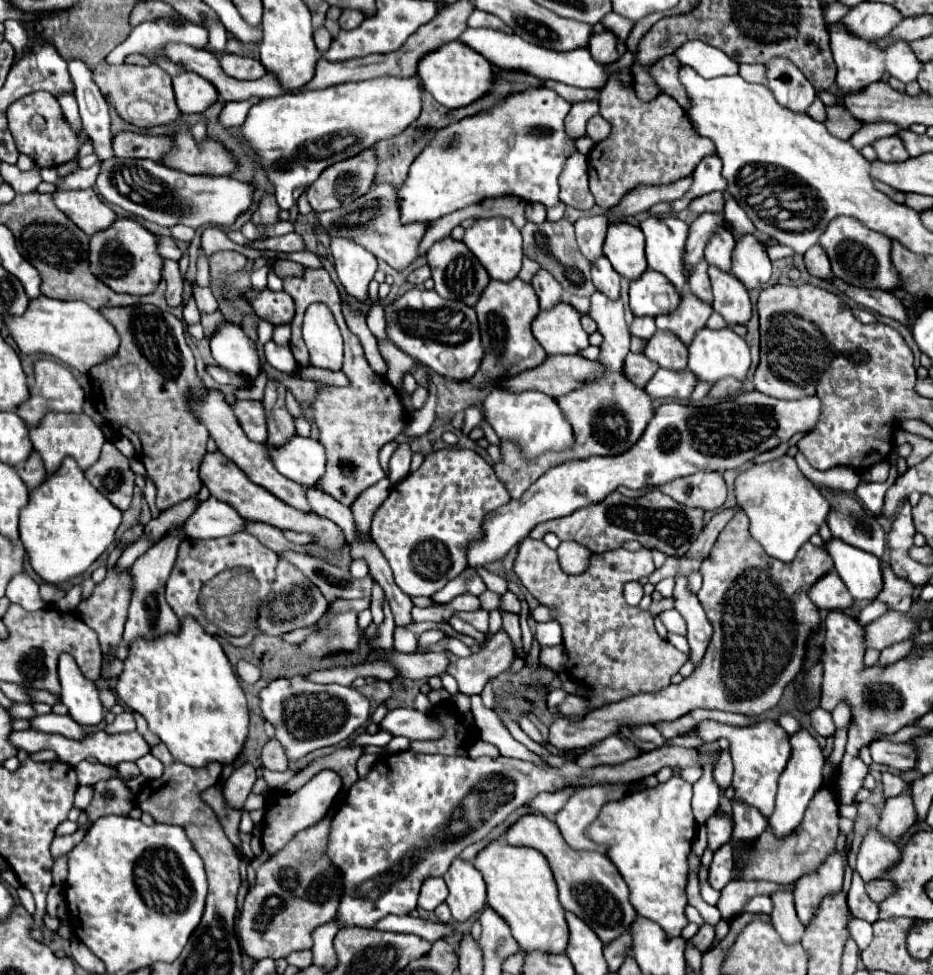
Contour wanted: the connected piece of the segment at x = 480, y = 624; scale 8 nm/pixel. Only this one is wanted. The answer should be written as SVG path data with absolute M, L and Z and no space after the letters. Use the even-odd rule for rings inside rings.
M473 611L473 613L457 613L463 621L471 623L473 627L481 629L481 633L485 635L489 632L489 619L487 619L487 613L485 611Z

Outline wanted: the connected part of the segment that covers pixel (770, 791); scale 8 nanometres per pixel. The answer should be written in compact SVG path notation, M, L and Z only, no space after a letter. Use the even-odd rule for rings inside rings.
M703 721L695 733L691 733L705 743L717 741L725 737L731 745L731 757L735 765L735 775L731 787L735 789L733 801L741 801L745 805L751 805L759 809L763 817L771 817L775 807L775 793L777 793L777 779L783 773L789 755L791 755L791 743L785 729L775 721L759 721L751 727L731 727L731 725L719 725L715 721Z

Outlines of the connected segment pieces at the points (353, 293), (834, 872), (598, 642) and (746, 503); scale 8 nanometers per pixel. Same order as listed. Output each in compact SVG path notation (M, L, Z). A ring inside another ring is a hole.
M343 237L331 239L331 253L345 293L357 303L365 303L369 299L369 283L377 271L377 259L367 249Z
M845 845L843 851L835 851L833 855L827 855L827 861L819 865L819 871L803 875L795 883L795 909L801 923L809 923L815 909L819 907L821 899L825 895L837 893L843 885L845 875L845 857L849 855L849 847Z
M527 537L519 545L513 569L527 591L541 605L555 611L553 619L563 629L563 647L567 651L565 671L573 681L589 689L587 701L591 703L591 709L641 691L661 691L687 663L689 657L685 653L675 649L667 639L659 641L651 613L631 607L623 599L623 585L627 581L649 577L655 571L649 549L643 547L635 553L613 549L591 557L585 573L567 575L561 571L553 549L543 541Z
M789 455L751 465L747 471L739 473L735 479L735 499L751 521L749 531L753 539L761 543L767 555L785 563L793 561L801 545L819 531L819 525L829 513L827 499L809 479L803 477L795 459Z

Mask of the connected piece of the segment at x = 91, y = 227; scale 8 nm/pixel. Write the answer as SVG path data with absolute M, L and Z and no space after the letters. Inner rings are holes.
M55 189L53 201L87 235L107 229L115 221L115 213L93 189Z

